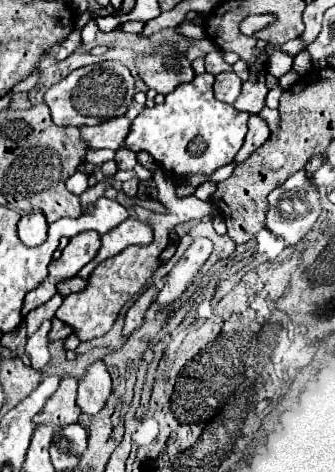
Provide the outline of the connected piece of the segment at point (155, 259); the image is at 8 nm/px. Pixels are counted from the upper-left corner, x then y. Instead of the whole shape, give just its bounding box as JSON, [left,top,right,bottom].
[57,206,177,342]

